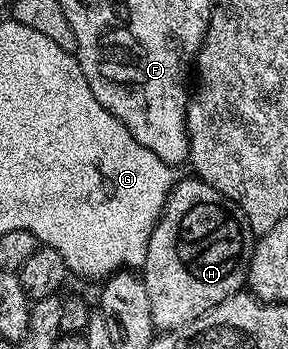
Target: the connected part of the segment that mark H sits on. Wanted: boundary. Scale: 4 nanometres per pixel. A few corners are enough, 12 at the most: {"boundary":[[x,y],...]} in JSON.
{"boundary":[[199,177],[172,186],[142,278],[157,332],[245,286],[254,232]]}

